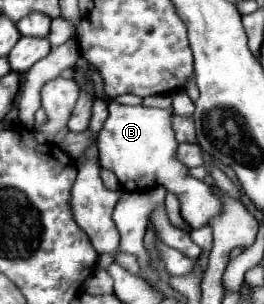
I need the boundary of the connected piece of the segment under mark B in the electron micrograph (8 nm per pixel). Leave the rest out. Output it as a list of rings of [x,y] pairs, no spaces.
[[[109,102],[109,118],[99,134],[99,162],[103,168],[115,172],[121,186],[129,192],[147,192],[155,186],[177,194],[181,202],[181,216],[191,228],[201,228],[207,220],[221,210],[211,188],[197,178],[187,176],[187,168],[175,158],[177,140],[171,128],[171,110],[147,106],[121,106]]]

